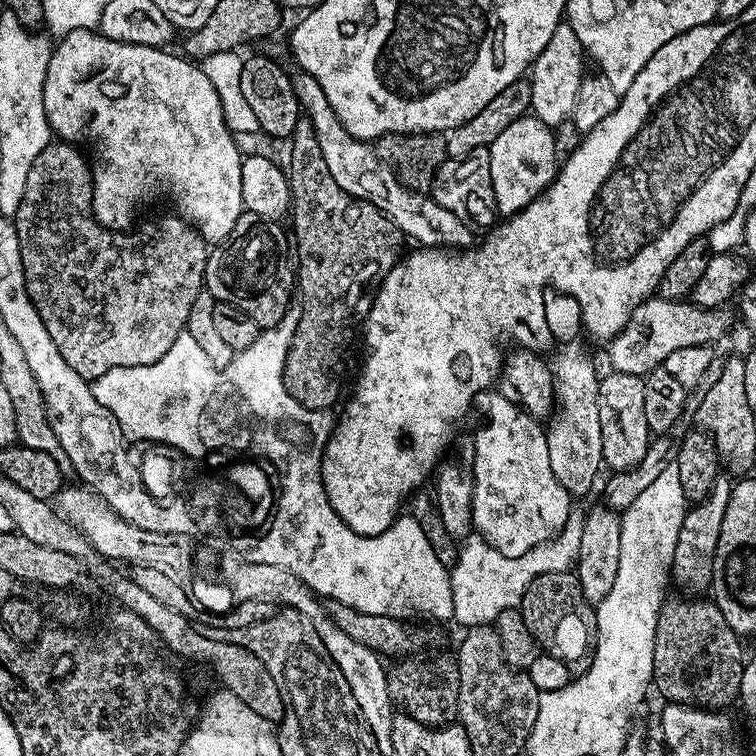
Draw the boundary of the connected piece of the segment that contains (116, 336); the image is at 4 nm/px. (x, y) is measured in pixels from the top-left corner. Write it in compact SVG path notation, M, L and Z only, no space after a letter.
M49 142L34 158L34 166L30 166L30 174L26 174L26 190L22 194L22 202L18 206L14 223L16 225L18 244L21 246L22 266L25 270L25 284L28 287L30 298L41 315L42 322L49 331L50 338L67 365L82 376L86 381L93 381L115 368L126 366L150 366L158 362L174 346L174 338L186 331L190 318L190 306L194 306L194 298L205 287L206 273L208 272L209 245L203 236L179 214L160 216L152 220L141 232L125 230L109 232L103 228L92 216L92 170L87 159L80 157L81 149L67 142Z

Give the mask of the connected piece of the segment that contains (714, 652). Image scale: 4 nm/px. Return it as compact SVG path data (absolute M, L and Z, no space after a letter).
M692 598L696 600L672 600L660 609L657 620L657 632L654 638L653 676L654 688L664 692L664 700L674 704L690 704L709 710L724 710L727 704L736 704L742 674L746 663L741 637L722 618L722 610L708 598Z

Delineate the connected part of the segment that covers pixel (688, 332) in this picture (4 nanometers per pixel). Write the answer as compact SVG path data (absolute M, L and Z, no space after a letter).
M648 297L632 311L626 326L607 345L610 368L620 373L646 377L661 367L670 354L683 347L711 345L722 337L732 320L725 309L703 309L686 300Z

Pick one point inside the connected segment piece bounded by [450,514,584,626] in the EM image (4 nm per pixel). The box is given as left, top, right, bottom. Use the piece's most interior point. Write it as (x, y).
(479, 595)

